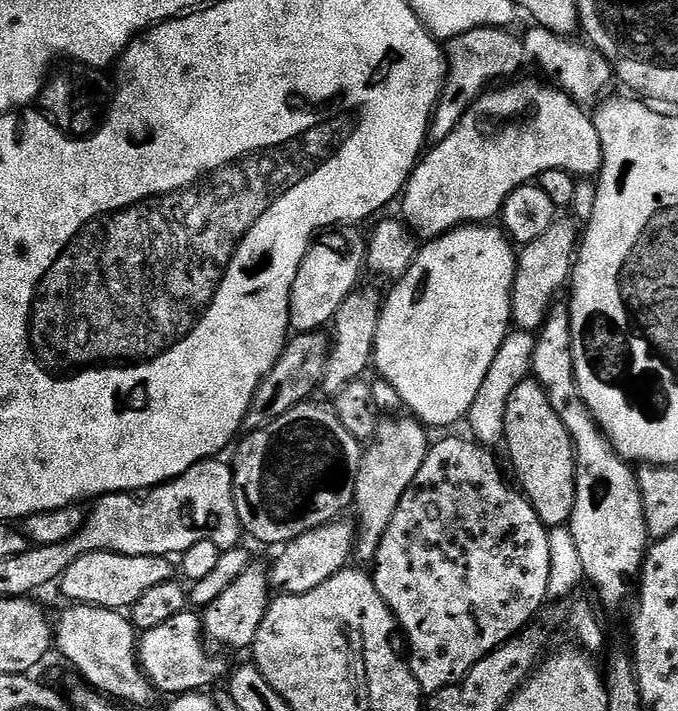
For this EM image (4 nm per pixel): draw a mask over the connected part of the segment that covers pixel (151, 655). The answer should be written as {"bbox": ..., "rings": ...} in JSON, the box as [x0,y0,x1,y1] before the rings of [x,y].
{"bbox":[138,610,230,693],"rings":[[[186,610],[139,637],[138,663],[157,693],[198,692],[207,689],[207,684],[215,685],[215,680],[223,681],[230,672],[229,665],[224,665],[223,658],[211,656],[207,647],[209,645],[206,643],[201,617],[195,611]]]}

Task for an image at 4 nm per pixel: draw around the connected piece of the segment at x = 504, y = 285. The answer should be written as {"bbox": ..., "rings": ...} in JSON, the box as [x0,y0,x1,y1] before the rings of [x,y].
{"bbox":[372,224,517,429],"rings":[[[469,224],[454,228],[444,236],[438,236],[435,240],[427,241],[417,251],[414,262],[406,270],[406,274],[391,285],[392,293],[387,293],[383,301],[383,308],[380,312],[378,322],[376,344],[373,346],[372,361],[375,375],[379,379],[390,382],[394,390],[398,390],[401,405],[405,409],[409,408],[411,415],[419,420],[421,424],[429,429],[448,428],[451,424],[456,424],[467,417],[470,406],[474,406],[474,398],[478,395],[478,390],[482,387],[482,381],[486,378],[486,370],[490,370],[490,362],[498,354],[502,342],[508,336],[510,325],[512,324],[512,286],[514,274],[516,273],[517,249],[511,240],[499,227],[485,226],[484,224]]]}

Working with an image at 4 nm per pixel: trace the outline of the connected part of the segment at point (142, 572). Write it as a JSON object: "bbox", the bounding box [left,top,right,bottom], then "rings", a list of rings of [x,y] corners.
{"bbox":[58,552,174,610],"rings":[[[117,552],[82,554],[60,576],[58,589],[72,604],[89,604],[95,608],[128,610],[146,590],[162,586],[173,579],[174,564],[167,556],[127,556]]]}

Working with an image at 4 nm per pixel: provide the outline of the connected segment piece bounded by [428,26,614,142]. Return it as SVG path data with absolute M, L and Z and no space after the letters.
M532 26L525 36L515 36L514 33L506 28L475 28L447 41L448 77L428 126L429 141L439 142L449 136L466 110L479 96L485 95L487 84L516 76L523 68L537 68L545 76L541 76L545 81L558 86L581 106L595 105L605 95L603 92L614 84L611 64L587 43L575 44L575 39L557 36L539 26Z

